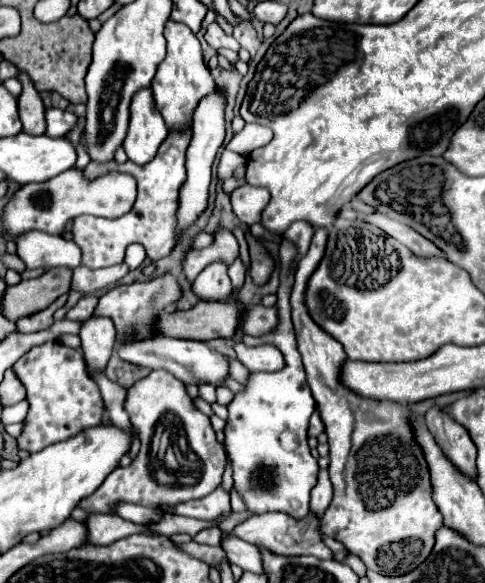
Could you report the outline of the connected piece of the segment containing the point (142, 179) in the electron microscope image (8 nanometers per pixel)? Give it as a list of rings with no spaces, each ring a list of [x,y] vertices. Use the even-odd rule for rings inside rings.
[[[190,131],[168,133],[168,137],[160,145],[154,161],[150,161],[148,165],[142,165],[142,167],[132,165],[130,161],[126,161],[124,165],[110,161],[110,165],[90,163],[84,169],[84,177],[88,181],[102,177],[104,173],[112,173],[112,171],[118,171],[118,173],[124,171],[124,173],[132,175],[138,185],[138,197],[136,197],[132,211],[128,211],[120,219],[98,219],[92,215],[80,215],[72,221],[72,241],[82,249],[82,265],[86,265],[90,269],[118,265],[124,259],[126,247],[132,243],[140,243],[146,249],[146,257],[154,263],[160,261],[162,257],[170,255],[170,251],[174,247],[172,225],[176,225],[176,195],[178,195],[180,185],[184,183],[184,153],[186,153],[190,135],[192,135]]]

